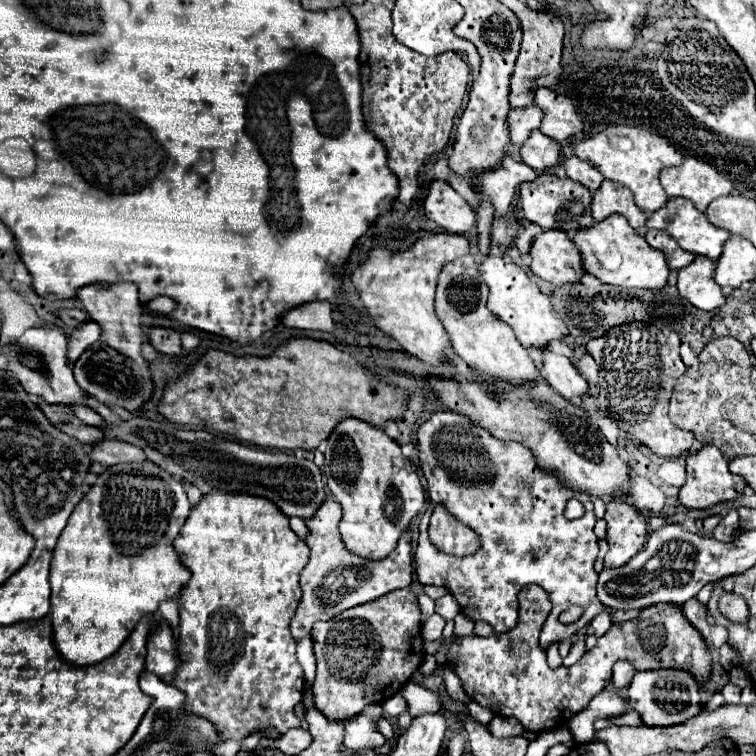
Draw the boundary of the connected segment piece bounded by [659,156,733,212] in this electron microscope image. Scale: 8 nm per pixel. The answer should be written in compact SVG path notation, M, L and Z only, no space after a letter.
M687 156L681 166L662 170L659 178L669 198L689 198L701 212L707 210L711 200L733 192L731 180L721 176L711 164L691 156Z

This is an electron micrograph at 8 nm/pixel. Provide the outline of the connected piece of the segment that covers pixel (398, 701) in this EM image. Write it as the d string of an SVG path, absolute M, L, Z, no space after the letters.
M397 692L395 696L391 696L389 700L385 700L383 702L383 712L385 712L385 716L389 716L389 718L397 718L401 712L405 712L409 708L409 704L407 704L407 700Z

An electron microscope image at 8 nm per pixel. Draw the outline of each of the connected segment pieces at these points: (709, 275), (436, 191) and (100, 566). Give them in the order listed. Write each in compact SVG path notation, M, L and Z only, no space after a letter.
M697 256L693 264L679 270L677 288L683 298L687 298L699 310L715 310L725 304L725 294L719 284L713 280L715 262Z
M435 180L425 198L425 216L437 222L449 234L467 234L475 228L477 216L471 204L459 196L447 182Z
M111 472L99 476L89 494L75 506L65 530L59 536L51 560L49 616L53 624L55 650L63 656L63 660L79 666L105 660L115 654L143 616L155 614L163 600L179 594L179 588L187 584L191 572L187 572L187 568L179 562L179 556L173 550L173 540L185 524L189 510L191 506L187 494L177 480Z

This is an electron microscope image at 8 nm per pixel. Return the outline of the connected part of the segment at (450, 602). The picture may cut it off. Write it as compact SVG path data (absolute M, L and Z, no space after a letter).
M450 593L435 601L435 612L443 616L447 621L453 620L461 611L458 602Z

